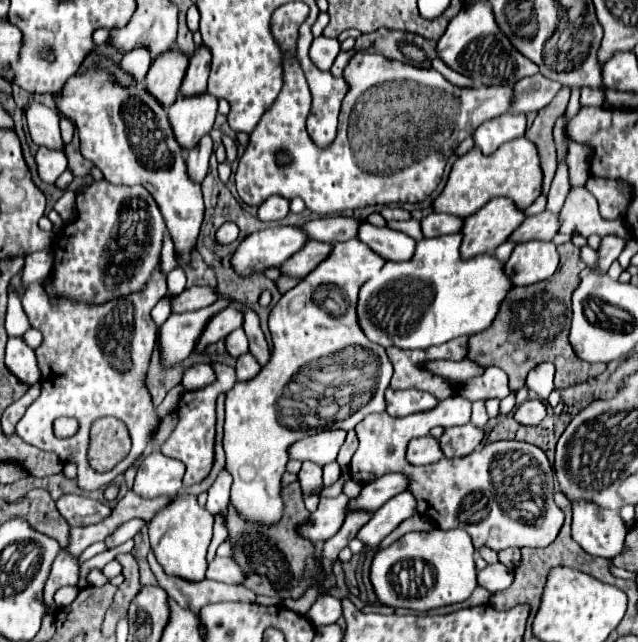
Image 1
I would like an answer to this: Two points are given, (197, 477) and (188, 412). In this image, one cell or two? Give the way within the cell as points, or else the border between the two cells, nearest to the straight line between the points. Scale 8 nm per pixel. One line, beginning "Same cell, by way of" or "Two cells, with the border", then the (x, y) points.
Same cell, by way of (196, 460), (188, 442)

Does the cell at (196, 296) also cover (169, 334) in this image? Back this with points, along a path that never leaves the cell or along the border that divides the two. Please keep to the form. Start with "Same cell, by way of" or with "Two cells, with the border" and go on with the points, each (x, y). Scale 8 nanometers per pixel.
Two cells, with the border (173, 312), (185, 313), (197, 311), (198, 309), (203, 309), (204, 307), (213, 305), (216, 301), (218, 301), (219, 298), (222, 297)

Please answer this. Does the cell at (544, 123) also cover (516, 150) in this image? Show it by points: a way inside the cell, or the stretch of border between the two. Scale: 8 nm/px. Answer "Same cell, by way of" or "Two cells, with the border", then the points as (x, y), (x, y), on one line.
Two cells, with the border (525, 136), (528, 137), (530, 141), (533, 141), (536, 144), (536, 147), (538, 148), (538, 153), (541, 157), (541, 166), (544, 174), (543, 194)

